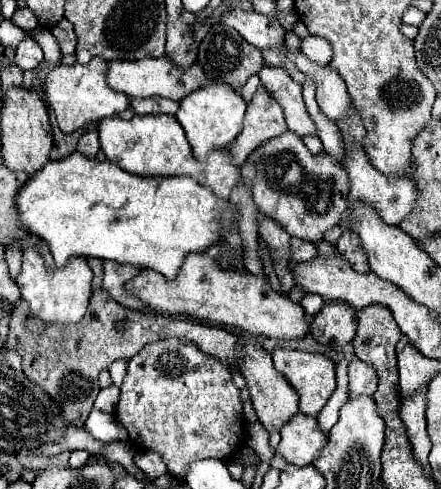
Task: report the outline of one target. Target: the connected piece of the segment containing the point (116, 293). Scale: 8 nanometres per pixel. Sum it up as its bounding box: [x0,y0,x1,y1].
[102,261,144,309]

